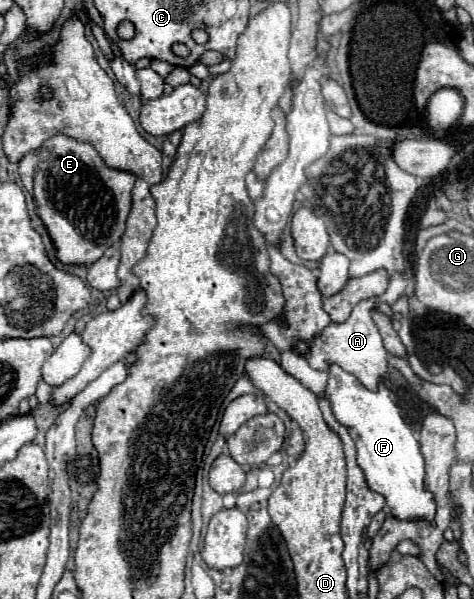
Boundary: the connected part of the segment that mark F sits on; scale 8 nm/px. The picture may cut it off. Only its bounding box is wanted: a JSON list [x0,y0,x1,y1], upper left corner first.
[324,365,436,521]

